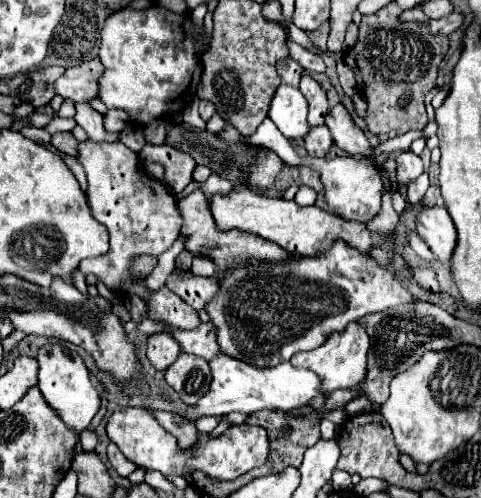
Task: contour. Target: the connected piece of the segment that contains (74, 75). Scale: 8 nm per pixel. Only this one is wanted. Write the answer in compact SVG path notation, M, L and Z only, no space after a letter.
M99 58L68 68L56 80L56 94L60 94L62 98L72 98L74 102L90 102L98 98L100 92L98 80L102 74L104 74L104 66Z

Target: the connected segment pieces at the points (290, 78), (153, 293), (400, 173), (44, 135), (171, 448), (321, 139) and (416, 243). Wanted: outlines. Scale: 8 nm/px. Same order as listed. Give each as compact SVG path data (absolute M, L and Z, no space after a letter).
M284 58L284 60L278 62L278 76L282 78L284 84L298 88L298 82L300 82L300 76L302 76L302 68L292 58Z
M78 142L78 160L88 176L88 204L92 216L100 220L110 234L110 252L80 262L82 274L94 274L104 282L112 292L132 292L138 294L146 304L150 318L154 322L166 324L170 330L194 330L200 326L198 312L186 304L178 294L168 286L160 290L150 290L146 280L134 280L132 276L132 258L136 256L160 256L166 252L182 230L182 214L174 194L144 174L140 166L140 156L130 150L126 144L118 142Z
M410 150L408 152L400 152L396 156L396 166L398 166L398 170L396 170L396 182L400 186L408 186L412 180L416 180L424 172L420 156L416 156Z
M24 126L24 128L20 130L20 134L26 136L26 138L32 138L32 140L36 140L36 142L50 142L50 134L48 134L46 130L42 130L42 128Z
M146 408L116 410L110 416L106 430L110 440L120 448L120 452L128 460L132 460L136 466L158 470L166 476L188 476L196 470L202 470L216 480L234 480L240 474L256 466L262 466L268 460L268 452L270 452L268 432L262 426L248 426L248 424L240 424L240 426L232 424L220 436L198 432L196 444L182 450L178 446L178 440L172 434L168 434Z
M328 126L312 128L304 142L306 142L306 150L308 150L310 156L326 156L328 150L332 148L332 144L334 144Z
M408 234L408 238L410 238L410 248L422 259L426 261L430 261L432 259L432 252L429 247L425 243L418 234Z

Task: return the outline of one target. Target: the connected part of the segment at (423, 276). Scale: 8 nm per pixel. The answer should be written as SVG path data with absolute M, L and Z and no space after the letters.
M414 272L414 278L416 278L416 282L418 282L420 286L424 286L424 288L428 288L428 290L434 290L434 292L440 290L434 272Z

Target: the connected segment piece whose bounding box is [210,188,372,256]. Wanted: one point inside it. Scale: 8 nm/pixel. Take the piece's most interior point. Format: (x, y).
(310, 231)

